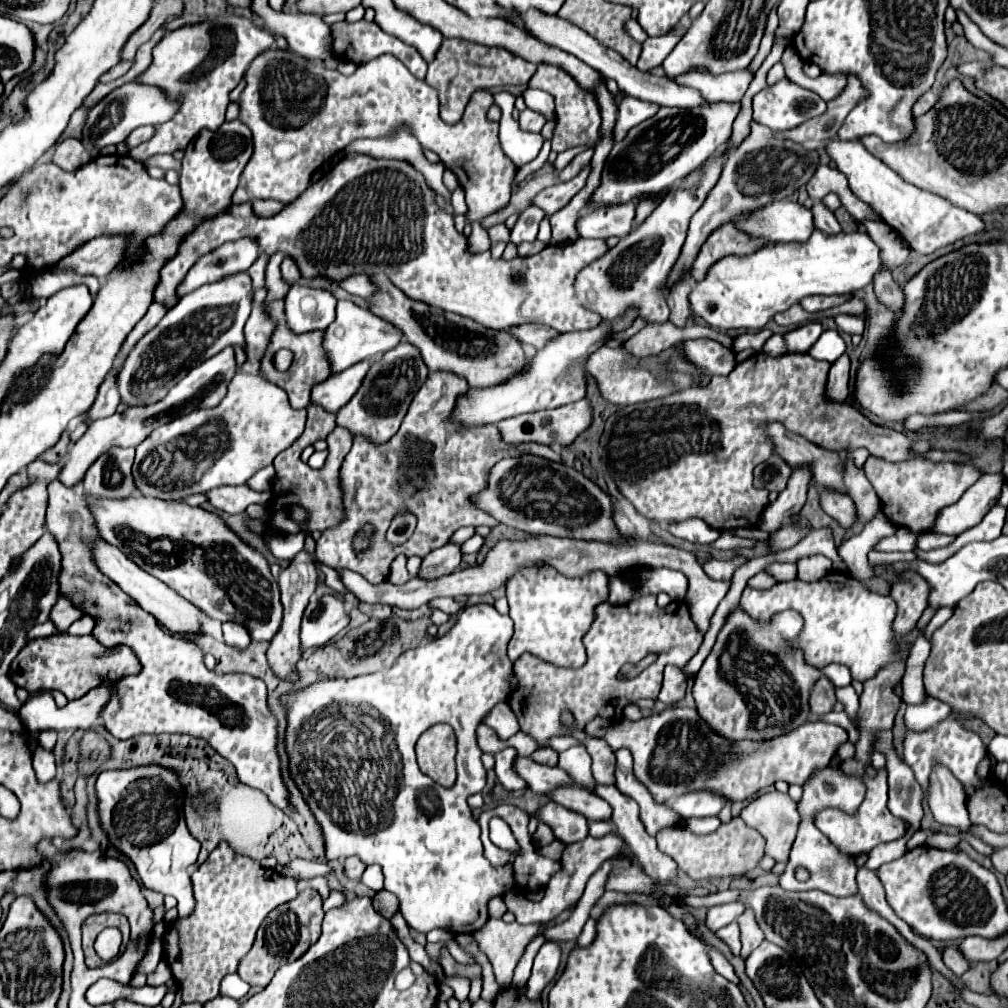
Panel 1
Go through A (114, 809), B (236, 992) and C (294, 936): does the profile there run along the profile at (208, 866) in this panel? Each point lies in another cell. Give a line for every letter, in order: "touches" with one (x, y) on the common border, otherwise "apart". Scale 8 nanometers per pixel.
A: touches (194, 899)
B: touches (222, 978)
C: touches (261, 923)

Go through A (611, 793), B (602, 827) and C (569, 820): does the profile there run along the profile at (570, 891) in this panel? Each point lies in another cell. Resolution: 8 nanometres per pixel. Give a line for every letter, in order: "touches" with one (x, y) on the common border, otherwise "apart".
A: touches (621, 838)
B: touches (600, 836)
C: touches (577, 841)

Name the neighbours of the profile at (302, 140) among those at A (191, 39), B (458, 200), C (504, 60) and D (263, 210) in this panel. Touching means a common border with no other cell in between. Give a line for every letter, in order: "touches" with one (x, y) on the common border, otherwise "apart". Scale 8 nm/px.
A: touches (254, 58)
B: touches (465, 198)
C: touches (438, 103)
D: touches (268, 199)

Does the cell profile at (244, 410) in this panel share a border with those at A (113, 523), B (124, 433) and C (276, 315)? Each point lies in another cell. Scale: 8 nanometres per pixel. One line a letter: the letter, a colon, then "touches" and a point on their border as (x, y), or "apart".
A: touches (159, 498)
B: touches (189, 412)
C: touches (283, 390)

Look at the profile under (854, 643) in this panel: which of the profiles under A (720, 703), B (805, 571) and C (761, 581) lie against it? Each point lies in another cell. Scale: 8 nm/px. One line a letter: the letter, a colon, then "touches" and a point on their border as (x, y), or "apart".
A: touches (792, 638)
B: touches (814, 579)
C: touches (762, 588)

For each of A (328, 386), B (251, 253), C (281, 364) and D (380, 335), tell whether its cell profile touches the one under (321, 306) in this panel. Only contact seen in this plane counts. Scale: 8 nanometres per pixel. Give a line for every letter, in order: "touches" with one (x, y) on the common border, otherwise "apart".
A: apart
B: apart
C: apart
D: touches (334, 318)

